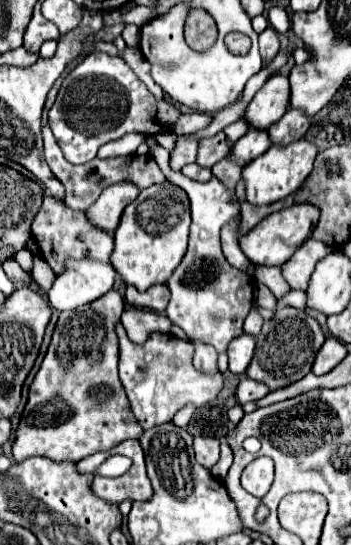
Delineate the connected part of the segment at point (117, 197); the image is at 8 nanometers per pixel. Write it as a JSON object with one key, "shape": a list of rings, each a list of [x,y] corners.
{"shape":[[[116,183],[98,197],[98,201],[86,211],[86,215],[94,227],[102,227],[104,231],[114,233],[124,207],[136,197],[138,189],[132,183]]]}

